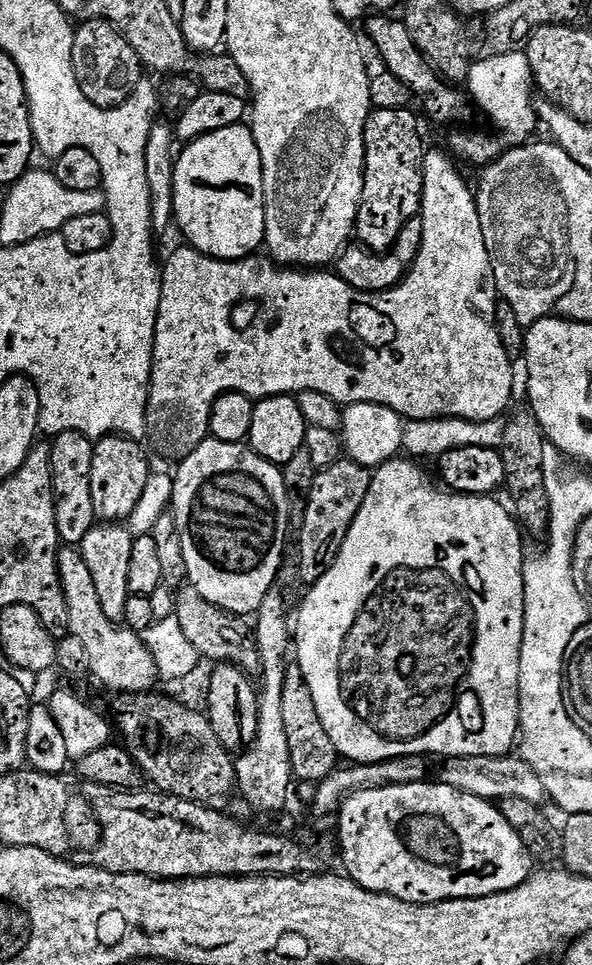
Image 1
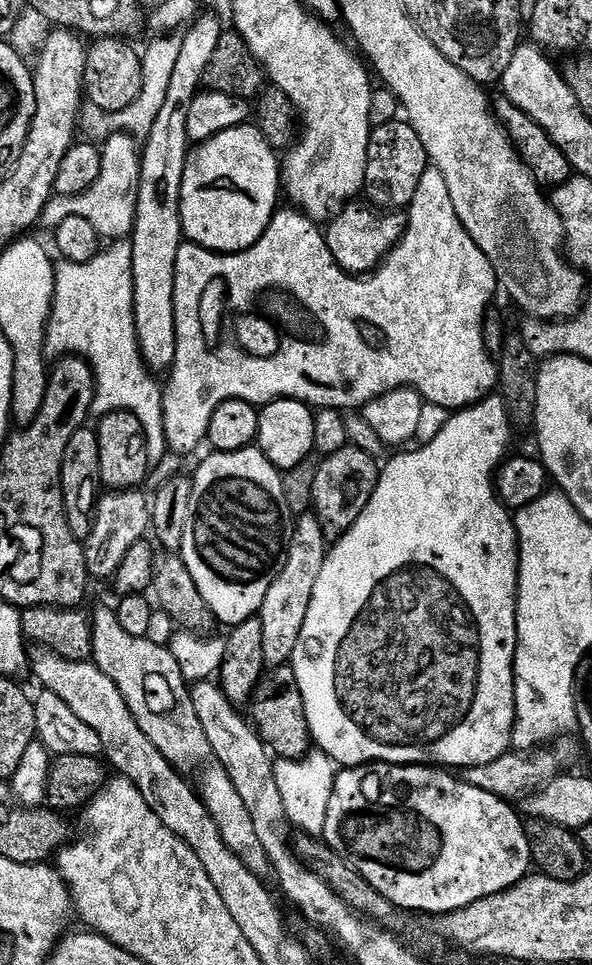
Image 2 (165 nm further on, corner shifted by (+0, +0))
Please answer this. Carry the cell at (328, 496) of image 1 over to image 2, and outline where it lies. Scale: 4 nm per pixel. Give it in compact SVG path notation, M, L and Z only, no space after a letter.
M354 447L343 448L319 461L320 469L312 480L311 511L322 526L322 534L329 542L341 540L358 522L358 514L366 510L370 498L380 481L381 465L377 457L366 454L366 450Z

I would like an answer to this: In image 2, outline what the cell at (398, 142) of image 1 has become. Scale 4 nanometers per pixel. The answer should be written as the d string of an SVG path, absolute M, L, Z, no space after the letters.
M393 122L372 129L368 140L368 165L364 179L364 192L367 199L381 210L404 210L422 182L422 174L430 166L422 138L406 122Z

